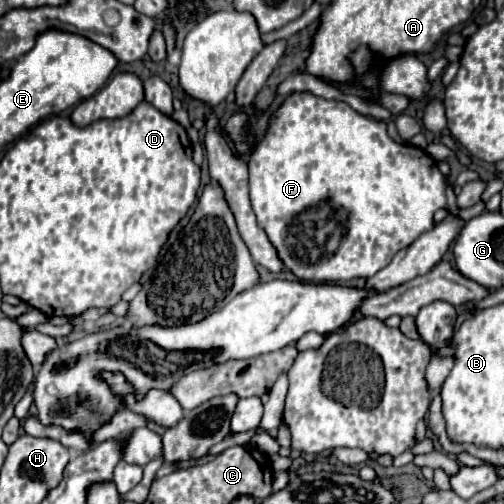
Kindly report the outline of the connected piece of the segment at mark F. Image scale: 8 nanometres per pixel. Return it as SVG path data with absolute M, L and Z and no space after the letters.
M296 92L278 108L274 120L270 122L268 132L256 144L254 152L248 158L250 170L250 202L254 212L258 214L258 224L268 234L270 242L278 250L280 260L302 280L302 282L350 282L354 278L372 278L378 270L390 264L396 252L408 248L420 234L432 228L434 212L446 206L446 192L444 192L444 176L438 170L436 162L420 148L410 144L396 144L386 134L386 122L374 120L354 112L346 102L324 100L312 96L310 92Z

